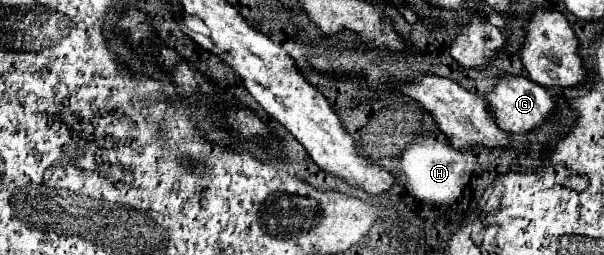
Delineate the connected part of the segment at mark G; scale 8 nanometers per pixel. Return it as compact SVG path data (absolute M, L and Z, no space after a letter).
M502 77L498 81L498 85L486 95L486 101L490 103L490 109L496 115L496 123L502 131L508 133L526 133L526 131L534 131L538 127L542 127L546 123L546 119L556 115L556 103L552 99L552 95L540 87L538 83L526 79L526 77Z

